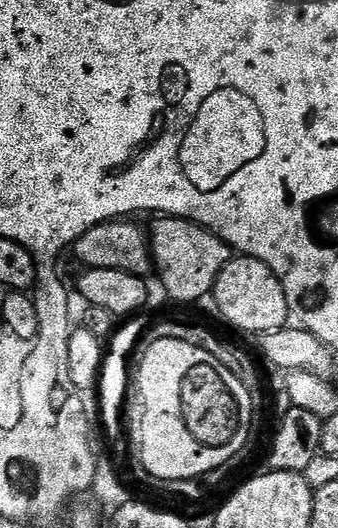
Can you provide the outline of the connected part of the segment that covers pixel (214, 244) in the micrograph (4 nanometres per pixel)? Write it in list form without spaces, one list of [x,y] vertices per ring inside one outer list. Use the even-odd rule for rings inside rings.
[[[162,216],[157,219],[154,231],[148,234],[148,250],[152,255],[152,266],[158,269],[158,278],[162,281],[164,289],[170,293],[170,298],[174,302],[194,302],[197,298],[202,298],[211,293],[214,289],[214,282],[218,274],[232,257],[232,251],[217,234],[206,229],[205,226],[198,225],[184,218],[173,216]]]

